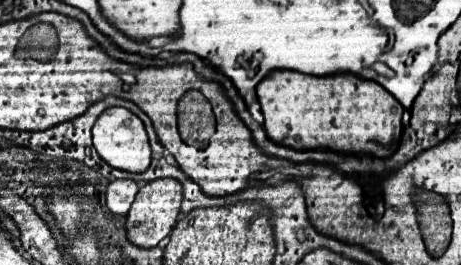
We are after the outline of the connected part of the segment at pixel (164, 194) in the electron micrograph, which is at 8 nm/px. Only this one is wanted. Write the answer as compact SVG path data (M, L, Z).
M170 177L148 181L146 185L140 187L140 191L138 191L128 215L126 215L126 219L128 219L126 221L128 239L138 247L158 245L174 229L178 215L180 215L180 205L182 205L182 185L180 185L180 181L170 179Z

